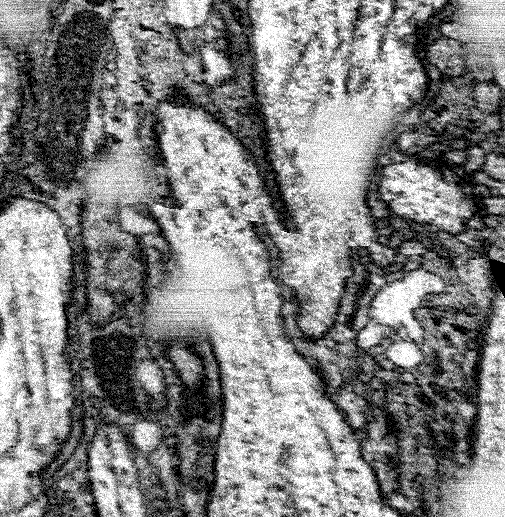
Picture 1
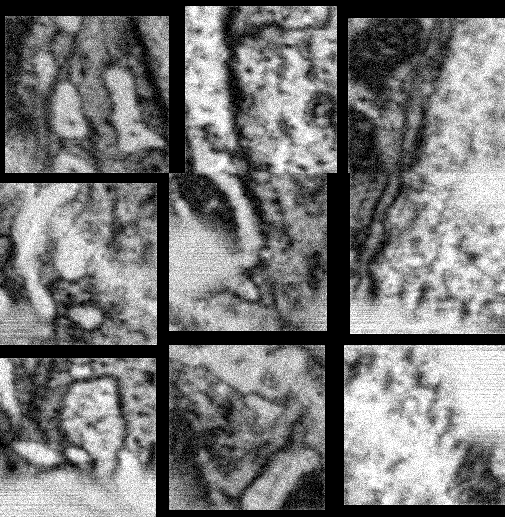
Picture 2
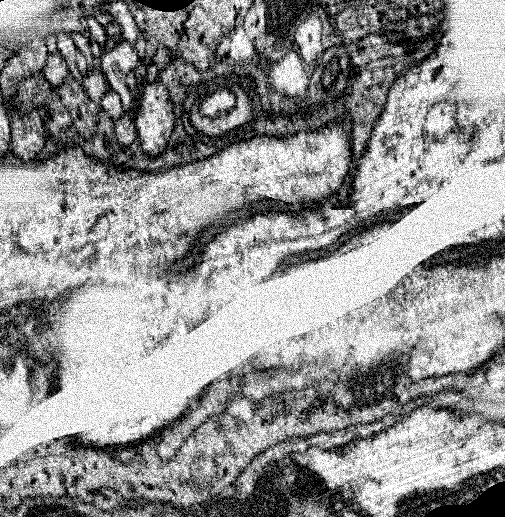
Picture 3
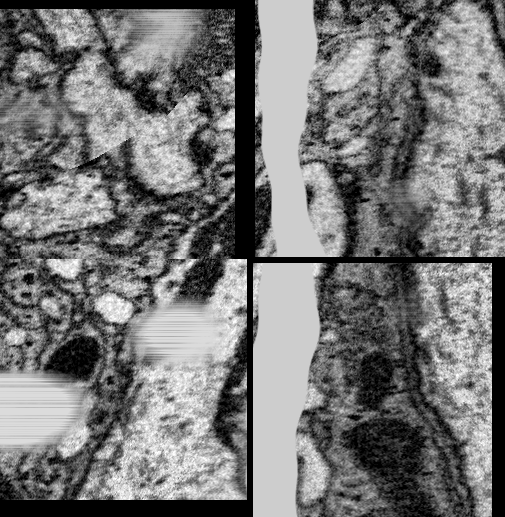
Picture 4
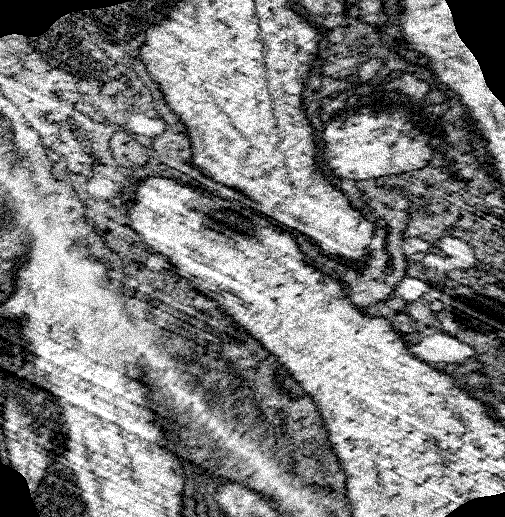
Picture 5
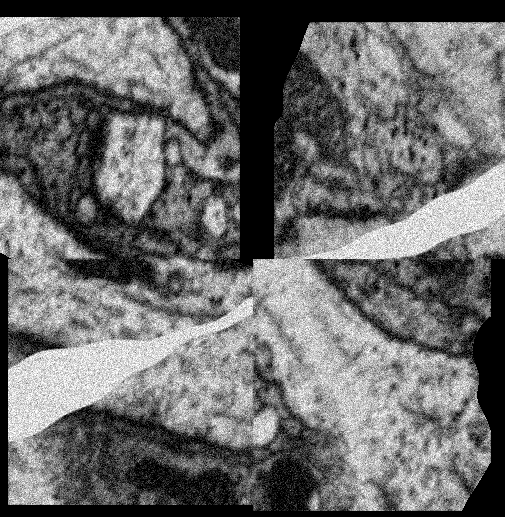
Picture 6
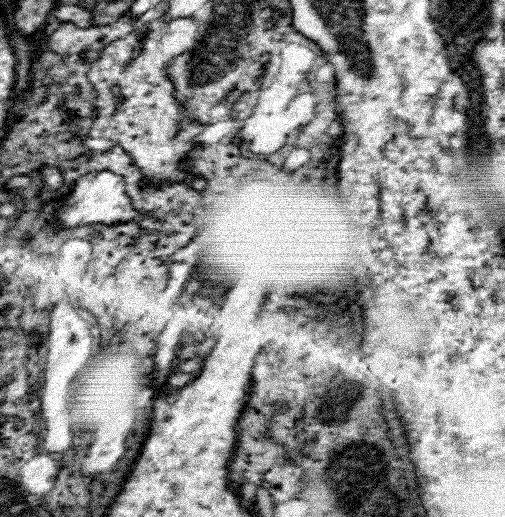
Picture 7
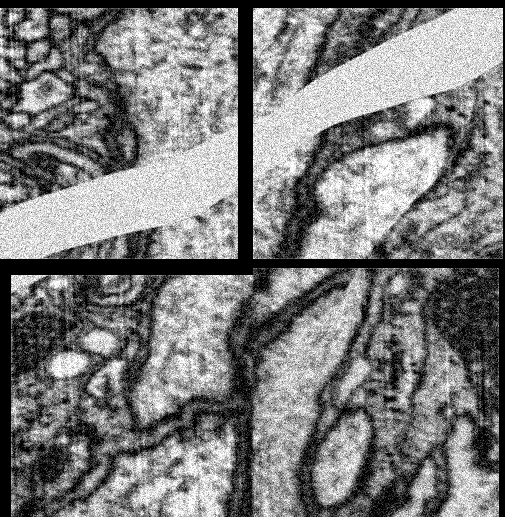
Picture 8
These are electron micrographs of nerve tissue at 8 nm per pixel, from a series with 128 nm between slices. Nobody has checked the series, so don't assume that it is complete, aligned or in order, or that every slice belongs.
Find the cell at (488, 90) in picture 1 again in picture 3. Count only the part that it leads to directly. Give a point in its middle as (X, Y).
(55, 73)

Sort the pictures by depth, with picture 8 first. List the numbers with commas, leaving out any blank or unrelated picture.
8, 3, 1, 5, 6, 4, 7, 2

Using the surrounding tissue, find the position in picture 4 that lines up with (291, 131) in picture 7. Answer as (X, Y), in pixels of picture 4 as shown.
(346, 123)

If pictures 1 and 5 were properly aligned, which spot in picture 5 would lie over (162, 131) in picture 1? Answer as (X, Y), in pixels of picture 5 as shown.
(107, 198)

